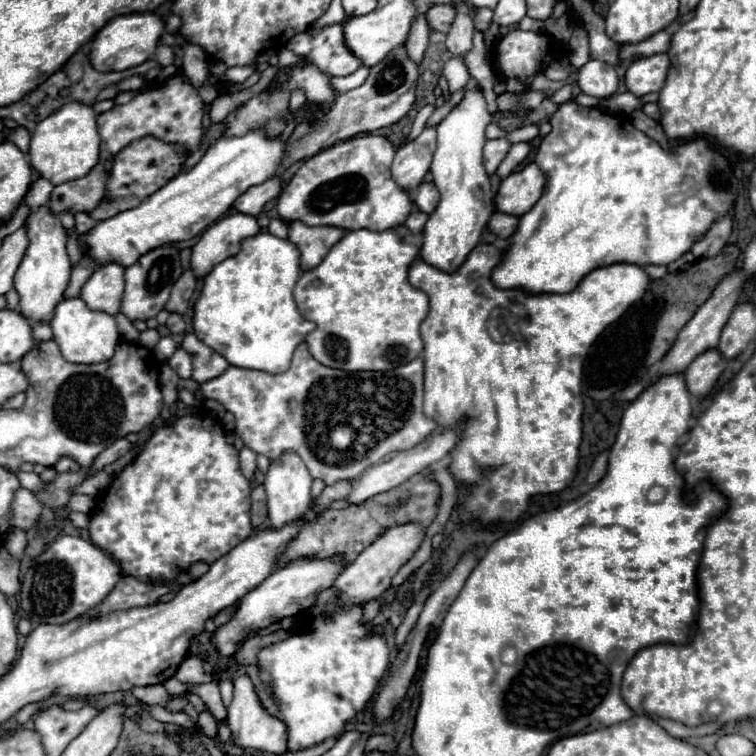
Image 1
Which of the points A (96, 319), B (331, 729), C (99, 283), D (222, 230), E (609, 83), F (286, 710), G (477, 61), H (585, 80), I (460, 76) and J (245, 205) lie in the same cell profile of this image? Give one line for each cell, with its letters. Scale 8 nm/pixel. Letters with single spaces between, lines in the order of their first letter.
A
B F
C
D
E H
G
I
J

